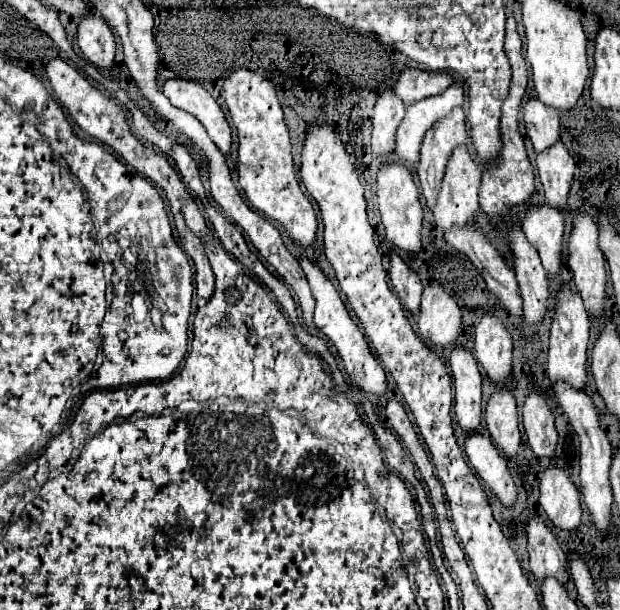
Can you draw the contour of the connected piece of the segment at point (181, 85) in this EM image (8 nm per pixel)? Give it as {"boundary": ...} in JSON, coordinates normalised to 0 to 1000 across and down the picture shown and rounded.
{"boundary":[[[271,130],[261,139],[261,149],[281,175],[313,189],[329,205],[332,218],[361,254],[371,248],[374,215],[368,198],[348,162],[326,139],[300,130]]]}

